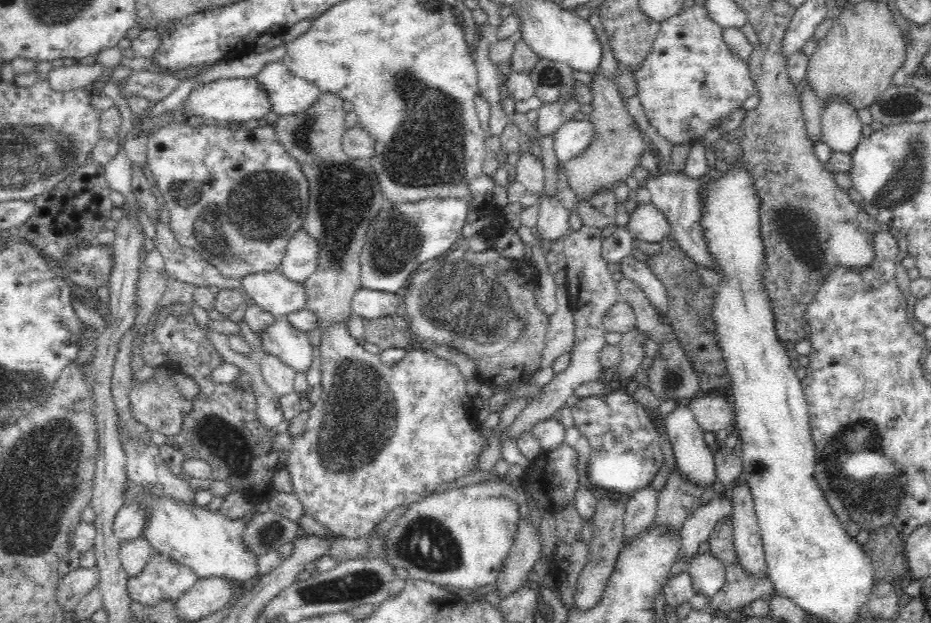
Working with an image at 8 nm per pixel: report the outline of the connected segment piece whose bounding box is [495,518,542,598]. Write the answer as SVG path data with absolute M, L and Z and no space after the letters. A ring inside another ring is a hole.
M528 518L520 519L508 558L495 583L498 587L497 594L501 598L512 595L523 587L528 572L532 570L536 560L541 558L541 549L538 528Z

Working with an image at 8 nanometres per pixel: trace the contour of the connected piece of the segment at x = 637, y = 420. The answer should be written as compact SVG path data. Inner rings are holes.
M631 391L581 398L571 406L571 414L575 427L592 448L587 473L594 486L630 495L649 484L665 463L658 431L644 406L634 401Z

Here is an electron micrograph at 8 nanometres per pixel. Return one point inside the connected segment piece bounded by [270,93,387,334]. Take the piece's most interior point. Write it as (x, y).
(343, 200)

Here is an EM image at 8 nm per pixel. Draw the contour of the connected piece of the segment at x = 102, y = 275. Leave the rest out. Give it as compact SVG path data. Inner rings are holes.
M99 242L89 247L72 247L60 266L72 282L94 293L99 286L109 284L113 254L108 245Z

